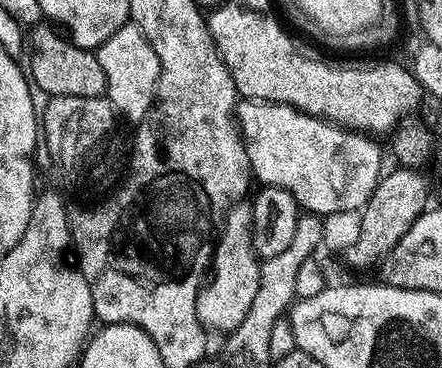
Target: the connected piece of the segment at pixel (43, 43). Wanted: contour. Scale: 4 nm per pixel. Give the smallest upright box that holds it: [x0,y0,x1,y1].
[27,26,105,98]

